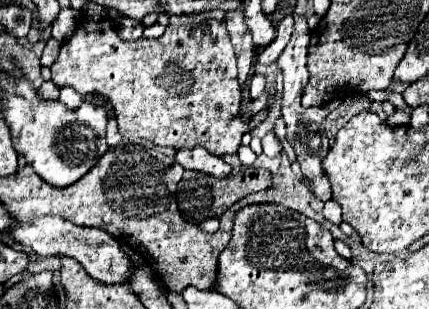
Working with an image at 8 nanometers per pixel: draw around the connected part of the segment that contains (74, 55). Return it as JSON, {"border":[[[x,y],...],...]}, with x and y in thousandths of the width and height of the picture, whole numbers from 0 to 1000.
{"border":[[[193,65],[175,110],[142,142],[119,233],[133,285],[166,278],[189,304],[249,311],[268,350],[282,440],[343,447],[366,472],[473,472],[497,505],[548,498],[562,440],[625,369],[613,353],[580,395],[562,395],[548,168],[515,65],[483,65],[469,84],[389,84],[375,123],[315,136],[282,129],[259,65]]]}

